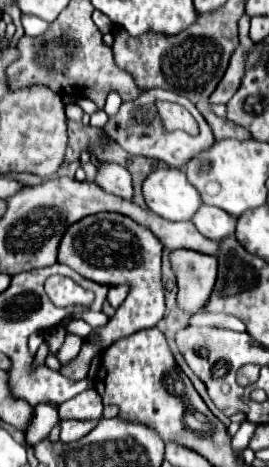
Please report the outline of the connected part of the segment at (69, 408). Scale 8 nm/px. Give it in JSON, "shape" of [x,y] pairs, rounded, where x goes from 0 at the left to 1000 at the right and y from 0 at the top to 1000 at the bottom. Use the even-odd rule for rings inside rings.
{"shape":[[[320,835],[268,857],[216,869],[223,895],[283,895],[283,899],[349,899],[379,891],[379,852],[357,835]]]}

